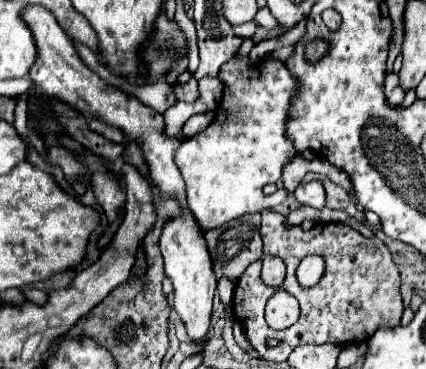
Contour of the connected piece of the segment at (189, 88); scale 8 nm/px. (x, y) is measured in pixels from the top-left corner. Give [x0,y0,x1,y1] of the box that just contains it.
[173,78,199,102]

